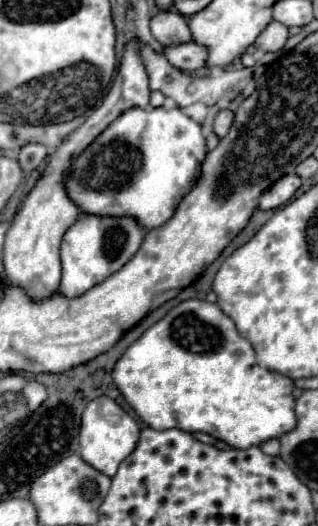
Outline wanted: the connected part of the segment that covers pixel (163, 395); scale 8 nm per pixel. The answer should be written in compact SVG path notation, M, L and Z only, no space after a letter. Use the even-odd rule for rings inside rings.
M186 300L186 302L180 302L176 308L172 308L160 322L156 322L152 328L148 328L132 346L128 346L128 350L122 354L122 358L116 362L114 370L112 370L112 378L116 382L116 386L120 388L122 396L126 398L126 402L134 408L134 412L142 418L142 422L146 422L150 428L154 430L168 430L168 428L180 428L184 432L206 432L222 442L226 442L228 446L232 448L240 448L240 450L246 450L250 446L260 446L262 442L266 440L272 440L272 438L280 438L284 432L290 432L292 428L296 428L296 414L294 414L294 382L280 374L280 372L270 372L262 366L258 366L256 362L256 354L254 354L254 348L252 344L242 338L232 322L230 316L226 316L218 304L212 304L212 302L206 302L206 300Z

